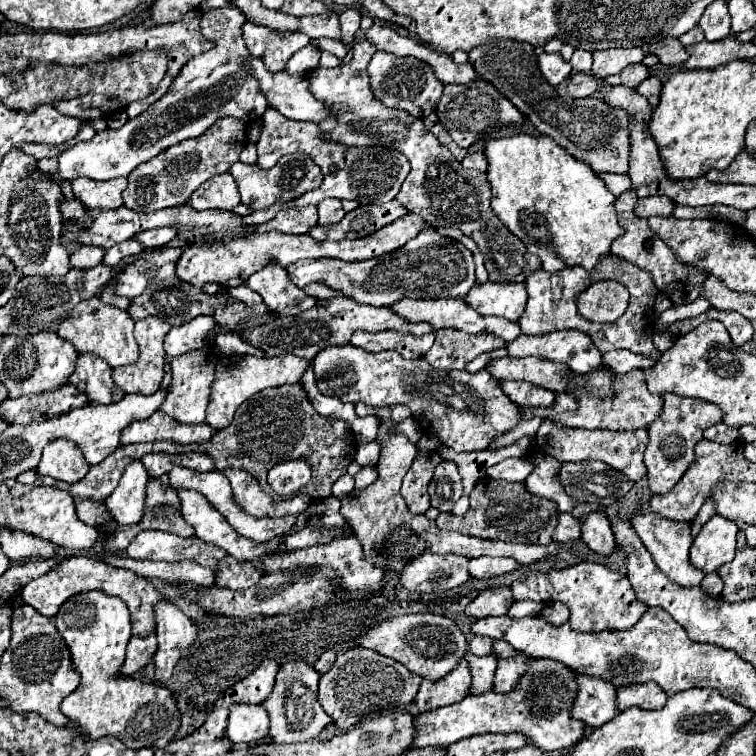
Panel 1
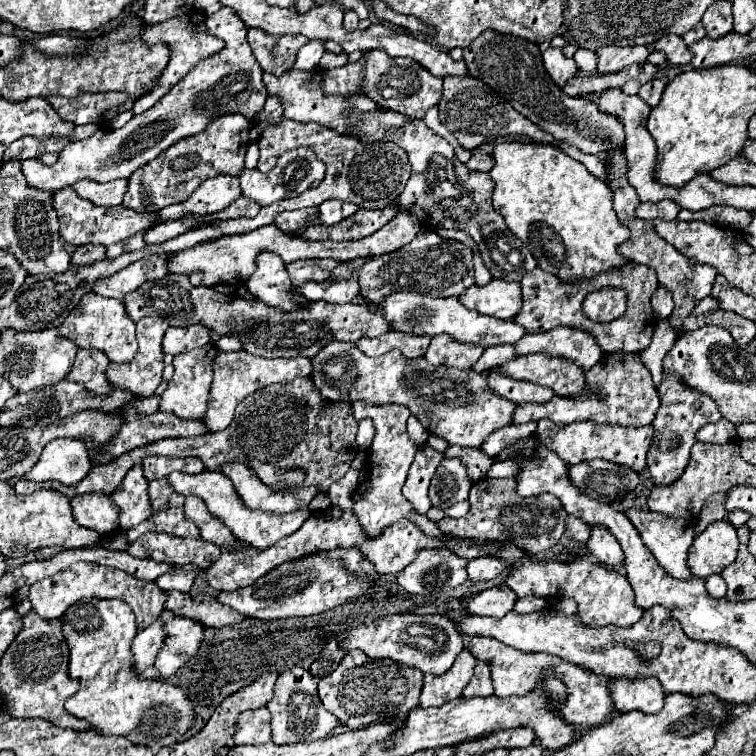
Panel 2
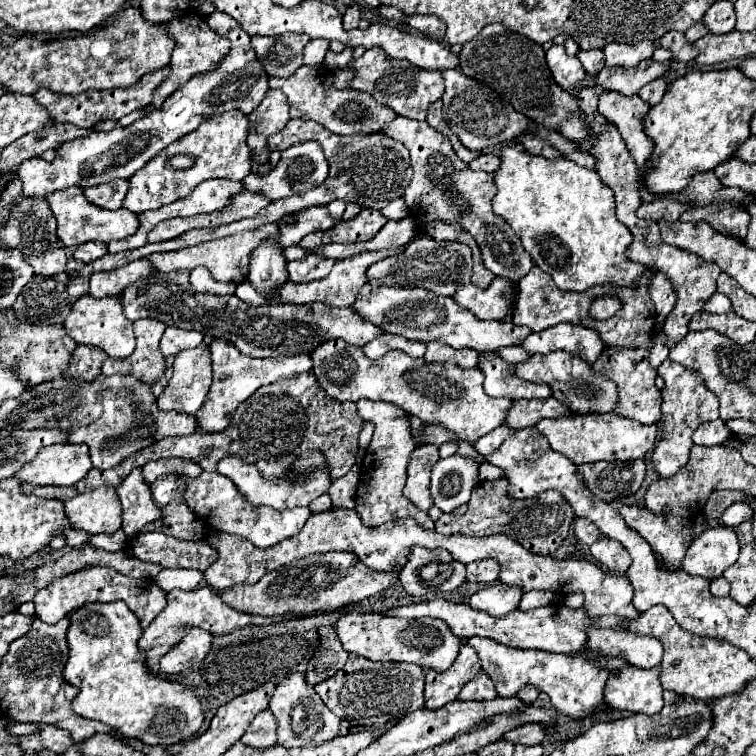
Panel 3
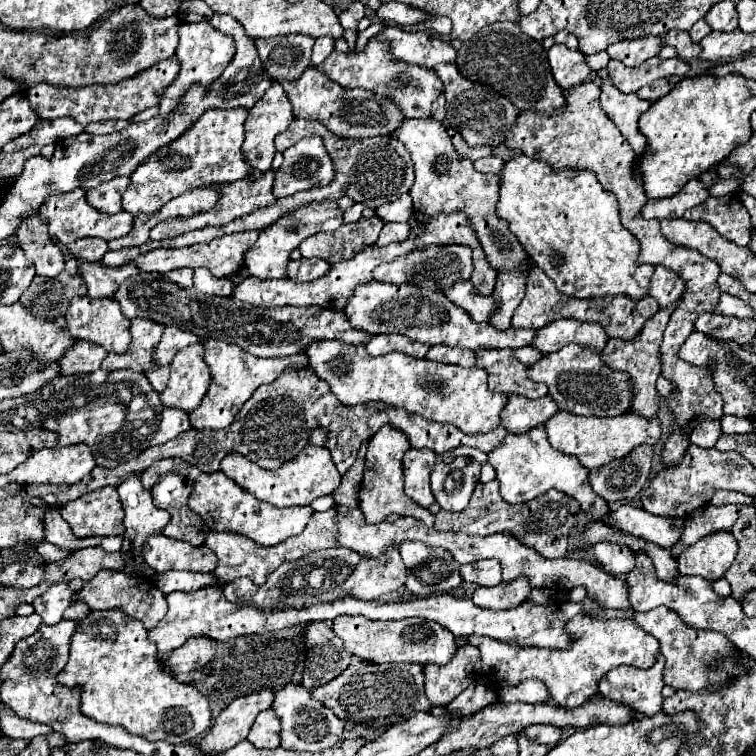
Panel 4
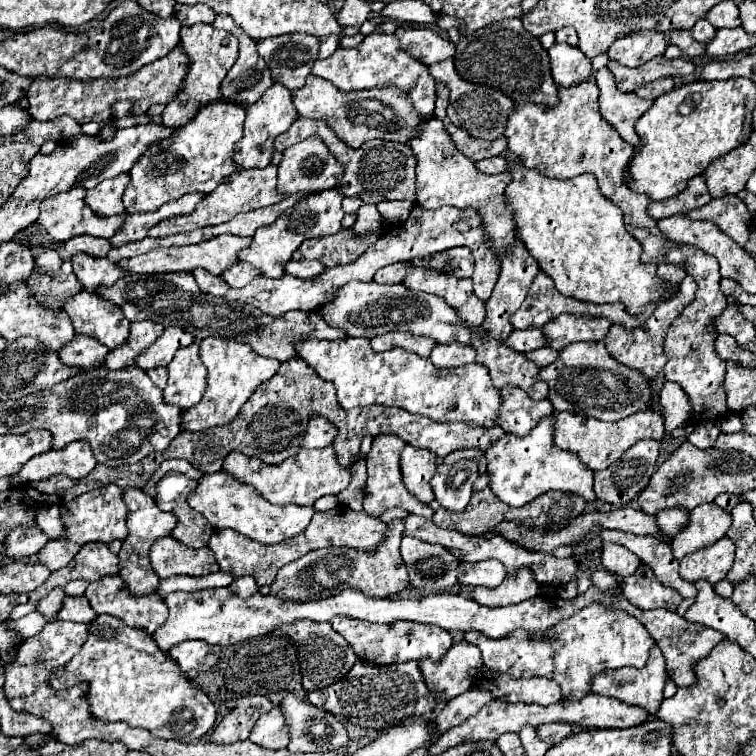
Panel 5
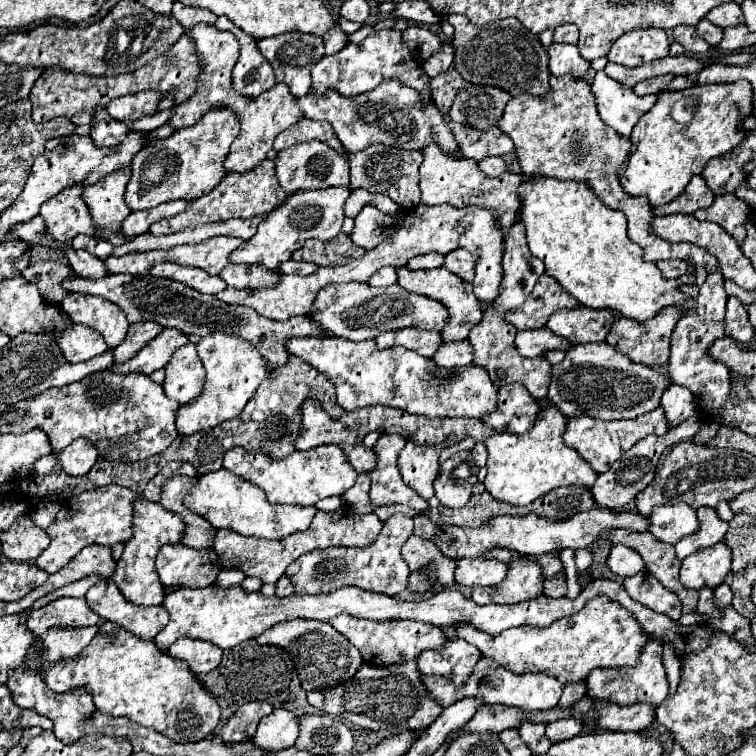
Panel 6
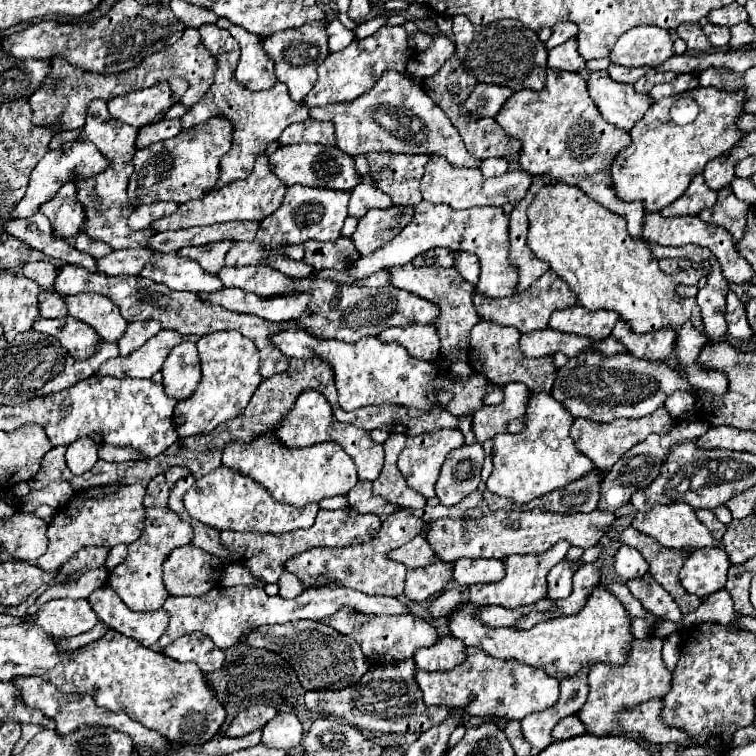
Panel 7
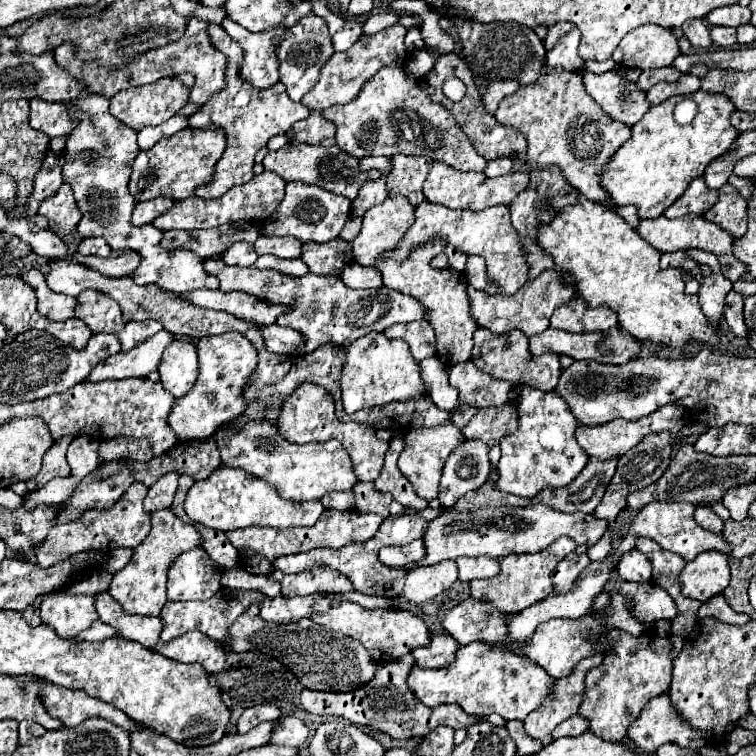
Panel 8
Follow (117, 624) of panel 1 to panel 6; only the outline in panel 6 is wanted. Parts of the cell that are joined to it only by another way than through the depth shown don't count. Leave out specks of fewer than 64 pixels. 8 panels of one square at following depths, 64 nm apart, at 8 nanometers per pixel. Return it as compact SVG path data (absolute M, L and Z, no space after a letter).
M104 622L94 640L76 658L42 664L38 670L54 692L84 688L102 714L128 716L178 744L206 738L220 722L222 710L218 702L208 696L186 662L164 656L154 642L142 642L142 638L134 638L112 622Z

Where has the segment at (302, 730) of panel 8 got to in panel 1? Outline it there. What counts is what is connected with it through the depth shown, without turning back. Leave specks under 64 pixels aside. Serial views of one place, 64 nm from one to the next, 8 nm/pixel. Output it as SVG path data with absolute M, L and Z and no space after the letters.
M232 706L226 734L232 742L262 742L268 728L270 718L264 706Z

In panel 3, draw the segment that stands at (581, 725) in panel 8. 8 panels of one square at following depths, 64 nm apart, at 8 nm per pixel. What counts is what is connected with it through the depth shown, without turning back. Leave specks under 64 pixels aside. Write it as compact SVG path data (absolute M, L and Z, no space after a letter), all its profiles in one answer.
M524 724L520 728L514 728L510 730L508 734L502 736L502 740L508 740L508 742L514 742L514 744L542 744L548 740L546 736L546 726L542 724Z

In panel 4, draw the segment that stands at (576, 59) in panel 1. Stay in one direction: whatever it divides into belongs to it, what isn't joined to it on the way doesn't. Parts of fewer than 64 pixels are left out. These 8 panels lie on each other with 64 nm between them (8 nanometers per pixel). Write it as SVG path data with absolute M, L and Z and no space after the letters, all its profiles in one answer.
M604 50L604 52L598 52L598 54L592 54L592 56L586 56L586 62L588 62L588 66L590 66L594 72L598 72L600 68L606 68L608 60L610 60L610 56L606 54L606 50Z

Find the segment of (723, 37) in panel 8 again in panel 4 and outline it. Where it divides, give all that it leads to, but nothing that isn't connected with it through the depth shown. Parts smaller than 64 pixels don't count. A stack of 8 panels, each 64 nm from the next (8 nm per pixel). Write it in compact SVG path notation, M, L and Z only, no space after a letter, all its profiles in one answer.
M698 20L694 26L692 26L692 30L690 30L690 36L692 36L692 40L694 42L700 42L704 36L708 36L712 32L712 28L704 22L704 20Z

